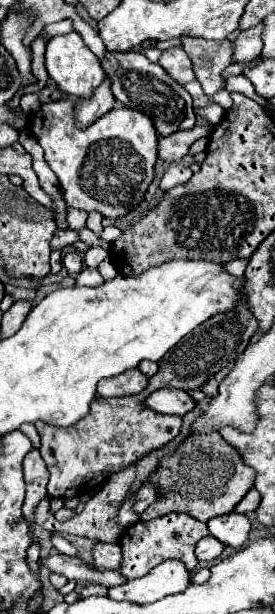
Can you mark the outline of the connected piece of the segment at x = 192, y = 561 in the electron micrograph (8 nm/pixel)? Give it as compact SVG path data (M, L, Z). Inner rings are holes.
M169 513L145 523L139 521L135 525L129 525L119 539L119 545L123 549L121 575L125 575L125 579L139 579L139 577L145 577L145 573L149 573L157 563L163 563L169 559L183 561L187 571L193 573L199 563L199 559L195 557L195 545L199 539L207 535L209 535L207 525L185 513Z

